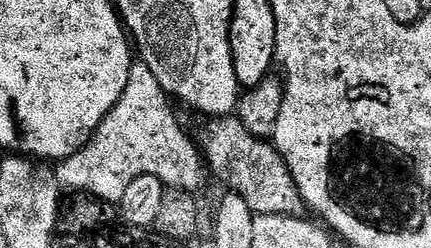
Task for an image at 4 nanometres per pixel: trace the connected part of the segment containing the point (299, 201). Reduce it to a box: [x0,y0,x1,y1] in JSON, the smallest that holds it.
[203,115,307,218]

